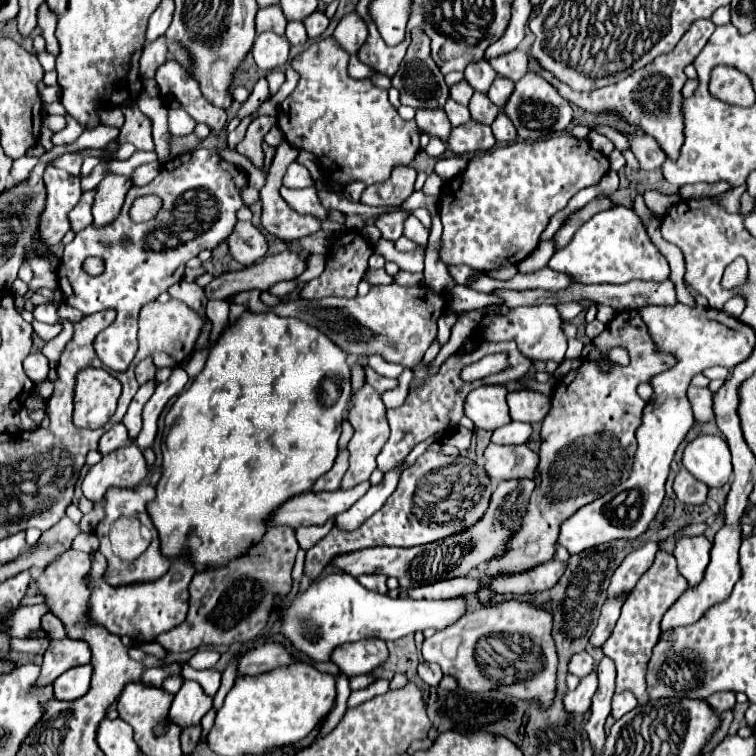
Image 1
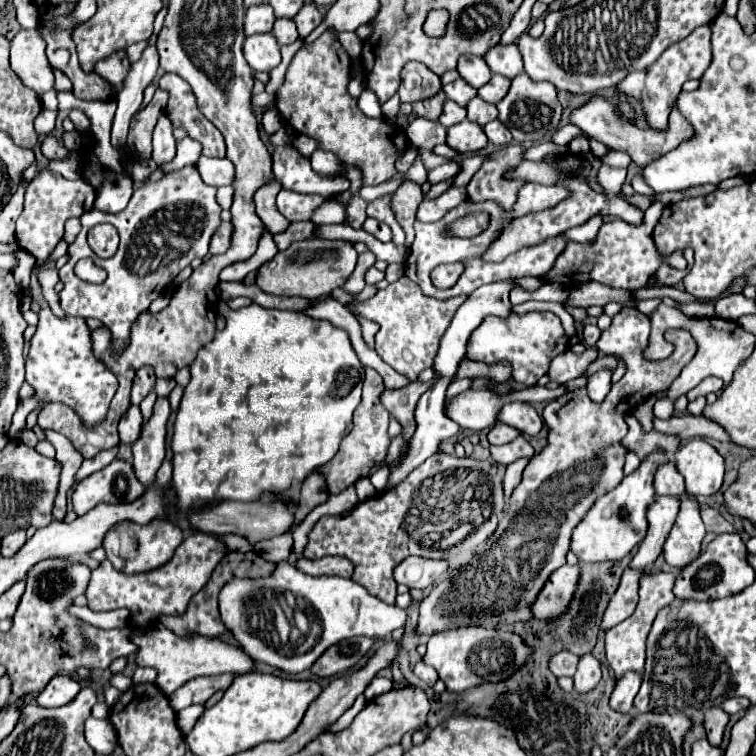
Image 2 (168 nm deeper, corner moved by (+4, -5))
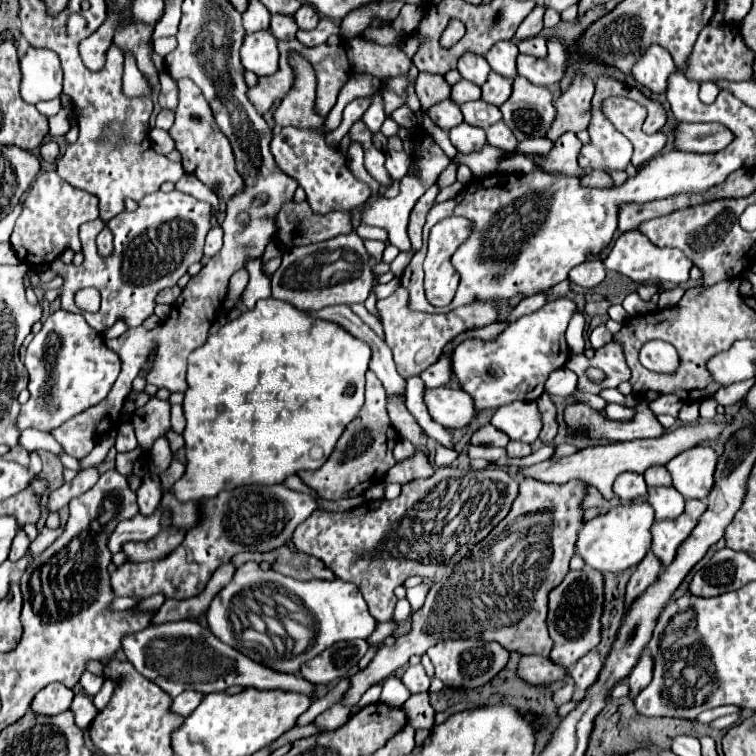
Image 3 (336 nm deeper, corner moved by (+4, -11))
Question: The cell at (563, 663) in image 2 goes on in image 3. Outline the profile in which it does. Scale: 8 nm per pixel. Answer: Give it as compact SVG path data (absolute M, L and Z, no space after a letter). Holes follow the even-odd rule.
M522 655L518 663L518 675L532 685L542 685L564 679L566 669L542 655Z

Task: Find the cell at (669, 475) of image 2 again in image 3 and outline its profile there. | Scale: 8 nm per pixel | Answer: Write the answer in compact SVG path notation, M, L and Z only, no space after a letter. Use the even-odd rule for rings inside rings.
M648 467L644 477L646 477L648 487L660 487L660 485L668 487L668 485L672 485L672 477L668 475L666 467Z

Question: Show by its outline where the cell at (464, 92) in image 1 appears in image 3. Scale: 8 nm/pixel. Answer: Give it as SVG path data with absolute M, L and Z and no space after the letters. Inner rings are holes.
M460 79L454 87L452 87L452 99L458 103L458 105L464 105L468 101L476 101L480 99L482 91L478 85L466 81L466 79Z

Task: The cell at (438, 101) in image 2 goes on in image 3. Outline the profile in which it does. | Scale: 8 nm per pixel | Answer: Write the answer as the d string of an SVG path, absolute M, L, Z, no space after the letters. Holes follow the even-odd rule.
M420 73L416 79L416 95L422 101L422 111L428 111L434 103L440 103L450 97L450 85L442 75Z

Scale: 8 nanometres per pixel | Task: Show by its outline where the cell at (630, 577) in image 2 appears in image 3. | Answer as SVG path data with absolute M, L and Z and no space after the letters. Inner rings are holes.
M648 551L646 557L642 559L642 563L636 567L636 571L632 573L632 577L628 581L628 587L626 587L626 597L628 597L626 599L626 607L640 595L640 591L650 587L658 579L660 569L662 569L660 559L656 559L656 555L652 551Z

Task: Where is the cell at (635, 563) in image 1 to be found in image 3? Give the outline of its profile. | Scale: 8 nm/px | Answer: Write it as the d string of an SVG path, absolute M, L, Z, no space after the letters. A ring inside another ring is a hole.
M650 487L648 505L654 509L656 519L676 519L684 511L684 497L670 487Z

